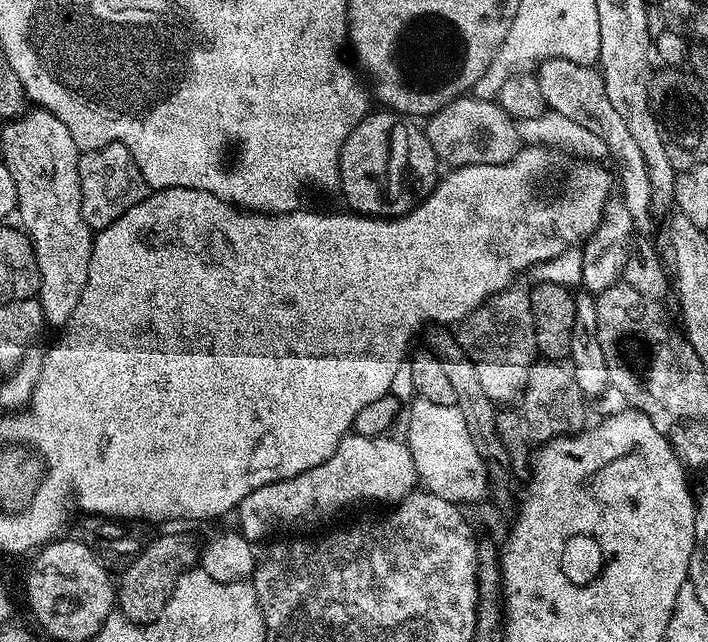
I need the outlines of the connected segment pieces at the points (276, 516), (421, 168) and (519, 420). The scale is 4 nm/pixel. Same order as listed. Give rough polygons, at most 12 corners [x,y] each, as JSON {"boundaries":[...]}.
{"boundaries":[[[349,434],[326,462],[246,494],[238,532],[395,505],[417,484],[403,439]],[[391,110],[346,138],[351,211],[406,214],[436,189],[419,123]],[[567,363],[530,366],[520,408],[496,413],[513,477],[546,442],[584,431]]]}

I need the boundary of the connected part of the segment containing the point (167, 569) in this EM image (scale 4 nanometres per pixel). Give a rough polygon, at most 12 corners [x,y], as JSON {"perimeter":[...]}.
{"perimeter":[[184,536],[149,539],[119,573],[125,621],[158,619],[180,573],[197,563]]}

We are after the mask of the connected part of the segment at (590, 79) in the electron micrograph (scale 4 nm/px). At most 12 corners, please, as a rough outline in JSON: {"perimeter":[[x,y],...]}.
{"perimeter":[[544,58],[534,75],[551,111],[608,147],[633,221],[654,205],[646,158],[599,71]]}

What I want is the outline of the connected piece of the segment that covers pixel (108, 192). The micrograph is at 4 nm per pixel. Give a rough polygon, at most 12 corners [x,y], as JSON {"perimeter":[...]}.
{"perimeter":[[130,150],[80,154],[82,218],[93,230],[144,199]]}

